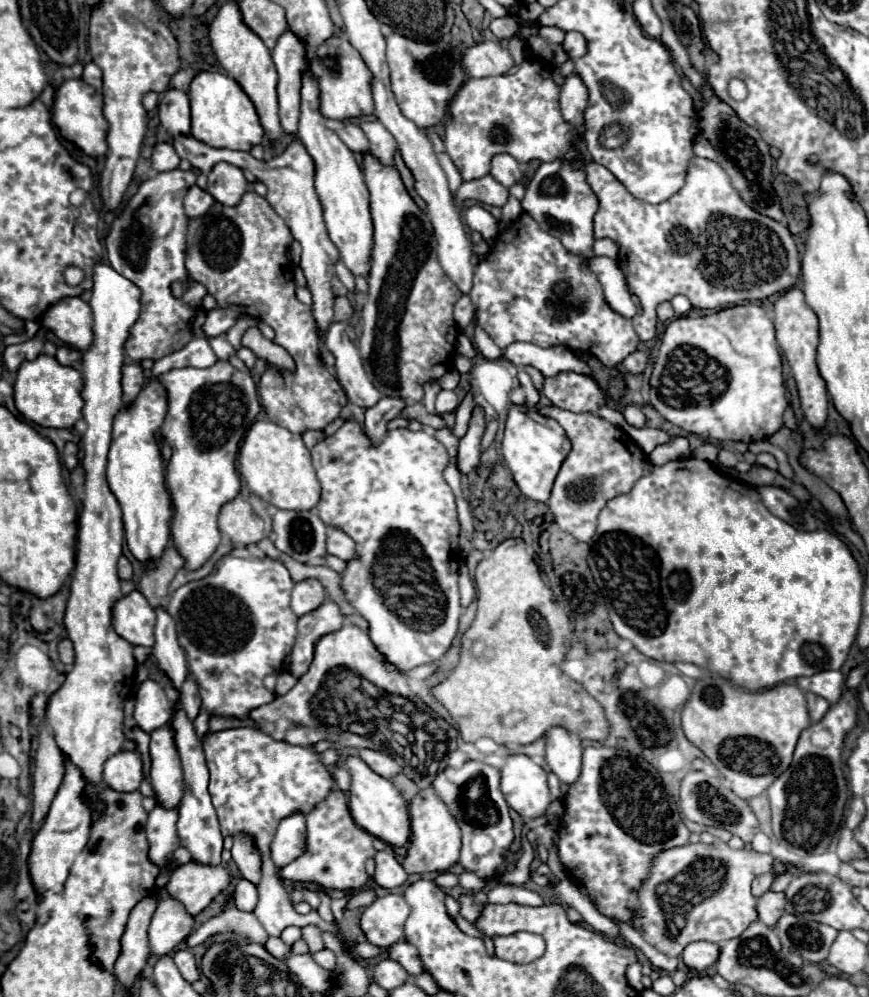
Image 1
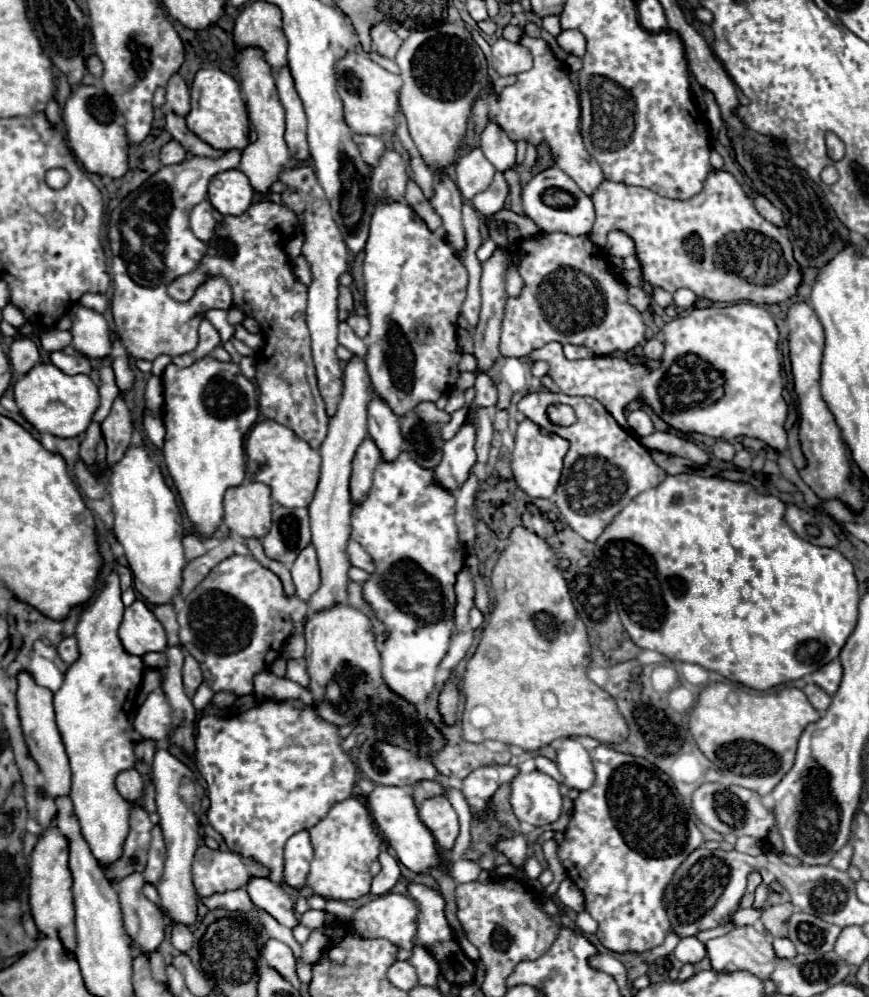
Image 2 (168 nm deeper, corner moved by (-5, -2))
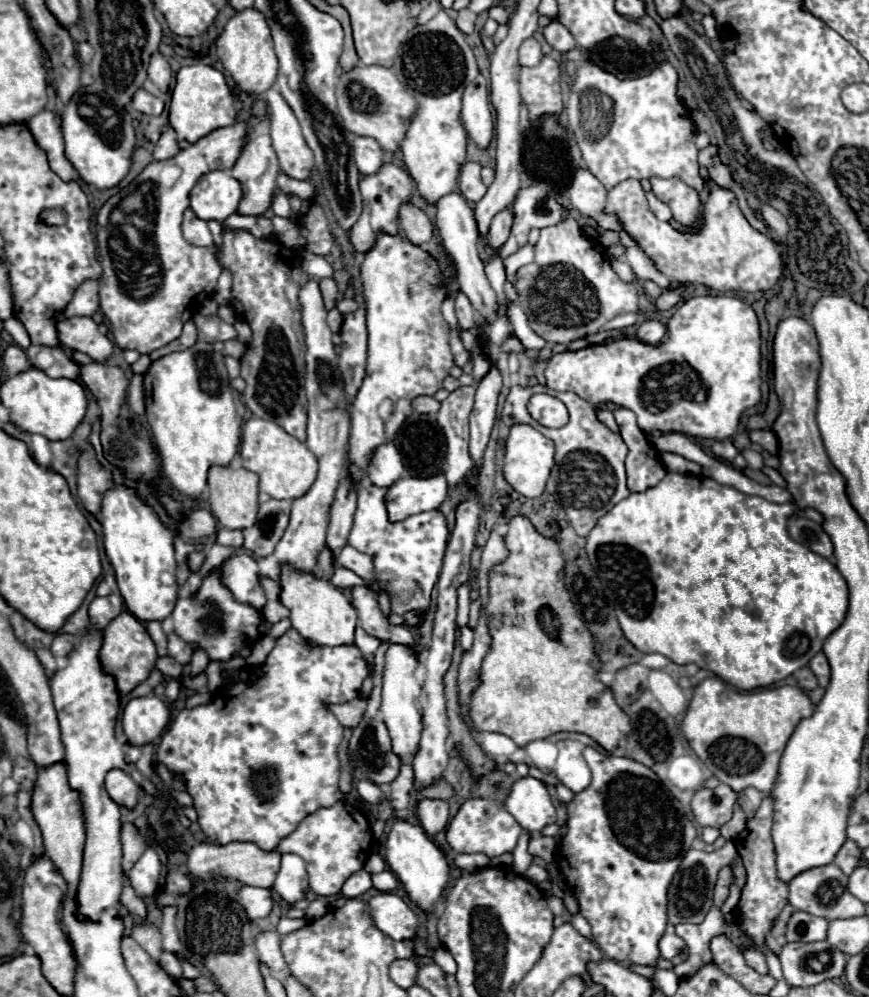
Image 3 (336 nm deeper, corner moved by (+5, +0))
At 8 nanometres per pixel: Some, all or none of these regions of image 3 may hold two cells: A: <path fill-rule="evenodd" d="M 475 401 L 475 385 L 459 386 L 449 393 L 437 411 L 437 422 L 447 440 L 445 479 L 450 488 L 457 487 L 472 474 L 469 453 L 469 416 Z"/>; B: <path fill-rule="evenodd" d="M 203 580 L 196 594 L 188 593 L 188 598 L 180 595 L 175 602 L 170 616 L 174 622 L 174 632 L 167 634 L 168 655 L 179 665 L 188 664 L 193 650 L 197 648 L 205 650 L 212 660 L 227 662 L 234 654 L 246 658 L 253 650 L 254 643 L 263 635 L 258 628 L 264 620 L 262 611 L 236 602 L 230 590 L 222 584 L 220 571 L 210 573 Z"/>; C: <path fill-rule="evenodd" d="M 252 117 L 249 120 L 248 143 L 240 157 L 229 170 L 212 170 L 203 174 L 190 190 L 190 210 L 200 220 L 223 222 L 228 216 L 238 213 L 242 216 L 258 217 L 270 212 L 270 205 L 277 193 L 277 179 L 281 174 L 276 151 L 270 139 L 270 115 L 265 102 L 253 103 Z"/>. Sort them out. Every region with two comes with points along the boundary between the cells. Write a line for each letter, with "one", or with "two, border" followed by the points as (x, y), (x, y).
A: one
B: two, border (173, 632), (183, 640), (193, 649)
C: two, border (229, 170), (229, 173), (241, 187), (242, 193), (237, 212)

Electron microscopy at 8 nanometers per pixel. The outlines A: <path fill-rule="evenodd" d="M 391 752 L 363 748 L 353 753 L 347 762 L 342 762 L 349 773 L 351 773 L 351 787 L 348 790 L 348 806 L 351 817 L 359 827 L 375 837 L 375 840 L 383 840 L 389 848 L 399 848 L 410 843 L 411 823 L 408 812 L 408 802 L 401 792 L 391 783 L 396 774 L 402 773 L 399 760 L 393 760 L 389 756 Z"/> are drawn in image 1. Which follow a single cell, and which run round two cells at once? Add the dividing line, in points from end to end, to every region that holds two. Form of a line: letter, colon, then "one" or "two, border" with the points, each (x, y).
A: two, border (356, 752), (374, 771), (390, 779)

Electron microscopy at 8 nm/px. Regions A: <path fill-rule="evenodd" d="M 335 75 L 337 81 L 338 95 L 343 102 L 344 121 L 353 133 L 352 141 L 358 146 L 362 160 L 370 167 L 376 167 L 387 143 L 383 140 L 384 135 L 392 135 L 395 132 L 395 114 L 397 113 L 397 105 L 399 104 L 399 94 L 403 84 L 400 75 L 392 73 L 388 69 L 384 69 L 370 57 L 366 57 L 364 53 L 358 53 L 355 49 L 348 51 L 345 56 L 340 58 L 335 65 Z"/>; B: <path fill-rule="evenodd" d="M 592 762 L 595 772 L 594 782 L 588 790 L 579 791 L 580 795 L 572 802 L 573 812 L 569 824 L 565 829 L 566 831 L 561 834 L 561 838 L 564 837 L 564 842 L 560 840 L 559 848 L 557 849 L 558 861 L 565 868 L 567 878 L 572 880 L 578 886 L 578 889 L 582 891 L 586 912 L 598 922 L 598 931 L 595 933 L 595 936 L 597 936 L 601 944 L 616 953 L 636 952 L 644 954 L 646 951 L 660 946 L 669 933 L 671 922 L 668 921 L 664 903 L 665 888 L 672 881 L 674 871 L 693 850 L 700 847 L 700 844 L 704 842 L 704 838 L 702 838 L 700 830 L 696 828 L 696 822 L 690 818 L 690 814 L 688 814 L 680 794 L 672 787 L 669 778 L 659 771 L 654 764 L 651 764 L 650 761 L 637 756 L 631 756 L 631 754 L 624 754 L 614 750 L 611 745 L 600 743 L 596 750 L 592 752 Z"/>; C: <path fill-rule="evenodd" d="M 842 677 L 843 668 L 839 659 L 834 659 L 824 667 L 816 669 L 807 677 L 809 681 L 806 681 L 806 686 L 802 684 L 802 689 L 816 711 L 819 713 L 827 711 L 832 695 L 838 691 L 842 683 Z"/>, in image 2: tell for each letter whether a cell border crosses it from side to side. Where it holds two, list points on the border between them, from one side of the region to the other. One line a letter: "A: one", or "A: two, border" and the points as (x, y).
A: two, border (353, 133), (372, 133), (382, 137)
B: one
C: two, border (809, 681), (821, 687), (830, 697)

